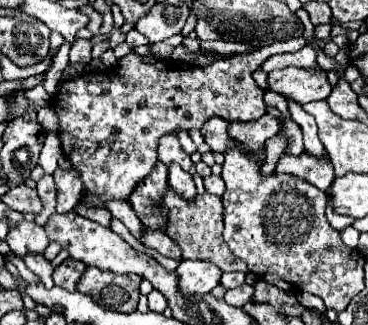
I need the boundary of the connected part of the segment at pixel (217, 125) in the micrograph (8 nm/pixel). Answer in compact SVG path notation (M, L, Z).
M210 118L200 128L200 132L204 136L204 142L210 146L212 152L224 152L230 146L236 146L236 142L228 138L226 130L228 130L228 122L222 120L222 118Z

